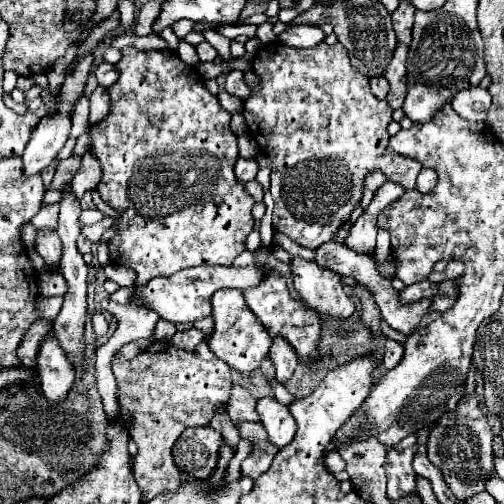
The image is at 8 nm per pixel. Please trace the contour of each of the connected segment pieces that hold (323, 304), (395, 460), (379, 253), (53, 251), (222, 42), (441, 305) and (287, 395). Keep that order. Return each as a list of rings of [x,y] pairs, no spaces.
[[[293,257],[291,273],[295,291],[307,307],[337,319],[345,319],[355,313],[355,305],[345,295],[341,277],[335,271],[319,267],[315,261]]]
[[[417,447],[403,451],[389,449],[387,453],[387,495],[389,499],[401,499],[403,495],[417,493],[415,489],[415,471],[411,467]]]
[[[379,231],[379,235],[377,235],[377,249],[375,249],[375,259],[377,259],[377,263],[385,261],[385,259],[389,257],[389,251],[391,251],[389,233],[385,233],[385,231]]]
[[[39,231],[37,239],[35,239],[35,249],[37,253],[43,257],[45,267],[49,271],[57,271],[57,267],[61,265],[61,239],[57,233],[53,231]]]
[[[207,29],[207,33],[203,33],[203,37],[205,37],[205,41],[213,43],[213,47],[217,49],[217,53],[219,53],[219,57],[221,57],[223,61],[227,61],[227,59],[231,57],[231,51],[229,51],[231,39],[227,39],[227,37],[223,37],[223,35],[211,31],[211,29]]]
[[[450,279],[440,283],[438,295],[433,296],[433,311],[441,313],[450,309],[458,297],[457,279]]]
[[[275,383],[275,385],[273,385],[273,393],[275,393],[275,397],[279,399],[281,405],[289,405],[289,403],[295,399],[293,391],[289,391],[289,389],[287,389],[285,385],[281,385],[281,383]]]

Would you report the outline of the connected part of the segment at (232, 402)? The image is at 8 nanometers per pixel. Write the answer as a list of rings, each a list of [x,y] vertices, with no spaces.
[[[233,385],[231,399],[227,403],[229,417],[231,417],[233,425],[237,425],[241,421],[253,421],[253,423],[257,423],[259,415],[257,415],[255,405],[257,405],[257,399],[253,395],[249,395],[249,391],[245,391],[241,385]]]

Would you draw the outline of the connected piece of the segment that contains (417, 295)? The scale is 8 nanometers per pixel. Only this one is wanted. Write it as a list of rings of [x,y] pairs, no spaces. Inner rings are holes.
[[[427,281],[413,283],[413,285],[405,287],[405,289],[401,291],[401,301],[403,301],[403,303],[413,303],[413,301],[423,299],[423,295],[427,295]]]

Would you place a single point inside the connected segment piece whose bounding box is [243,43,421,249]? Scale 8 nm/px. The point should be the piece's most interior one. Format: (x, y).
(314, 115)

